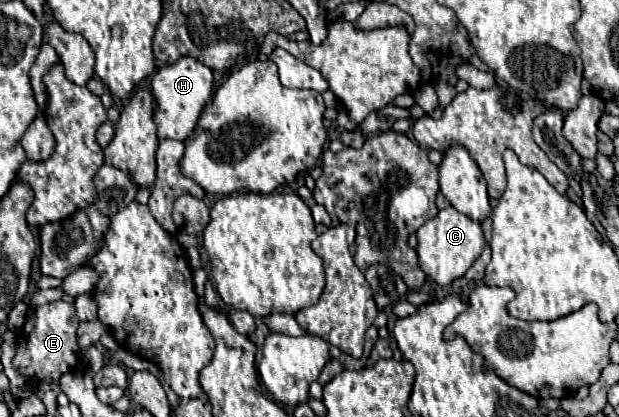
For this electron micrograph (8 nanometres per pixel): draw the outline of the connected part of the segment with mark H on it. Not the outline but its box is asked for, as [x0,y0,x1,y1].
[150,57,214,141]

